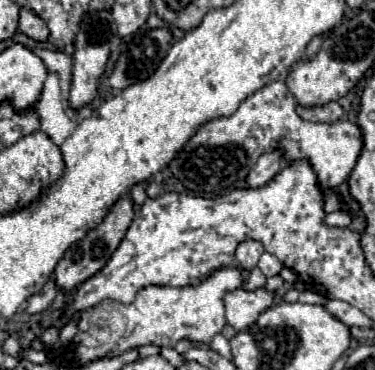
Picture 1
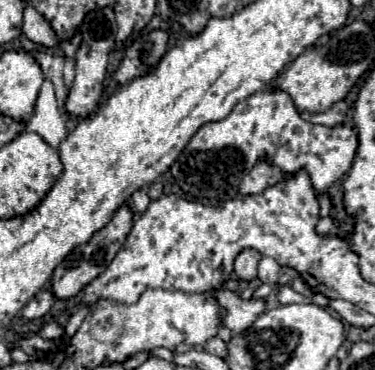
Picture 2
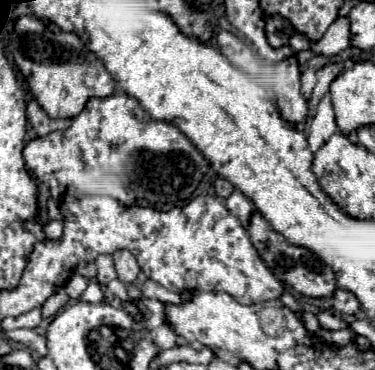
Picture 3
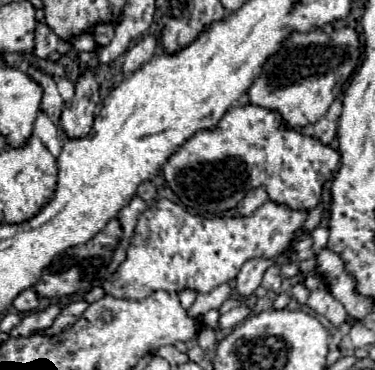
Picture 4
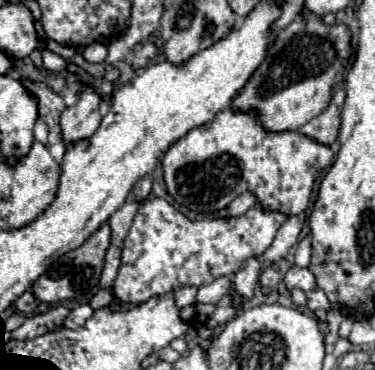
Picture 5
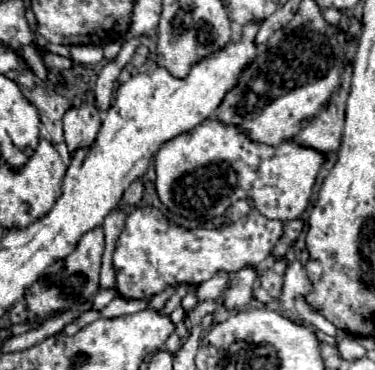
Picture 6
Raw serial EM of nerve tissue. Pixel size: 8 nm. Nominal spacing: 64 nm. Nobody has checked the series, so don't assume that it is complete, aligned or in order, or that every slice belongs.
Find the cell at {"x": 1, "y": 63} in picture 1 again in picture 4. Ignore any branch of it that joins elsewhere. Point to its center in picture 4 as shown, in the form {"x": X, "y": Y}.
{"x": 1, "y": 100}

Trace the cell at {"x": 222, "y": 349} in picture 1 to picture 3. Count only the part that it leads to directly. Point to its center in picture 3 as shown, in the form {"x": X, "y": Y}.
{"x": 164, "y": 337}

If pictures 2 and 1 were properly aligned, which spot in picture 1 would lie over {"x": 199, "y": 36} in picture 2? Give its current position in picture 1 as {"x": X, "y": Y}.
{"x": 197, "y": 33}

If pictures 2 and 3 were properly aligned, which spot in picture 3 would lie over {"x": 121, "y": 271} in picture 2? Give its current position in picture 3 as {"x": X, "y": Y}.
{"x": 255, "y": 272}

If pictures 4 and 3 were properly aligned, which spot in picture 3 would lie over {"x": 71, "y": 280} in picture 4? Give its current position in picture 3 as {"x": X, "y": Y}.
{"x": 306, "y": 283}

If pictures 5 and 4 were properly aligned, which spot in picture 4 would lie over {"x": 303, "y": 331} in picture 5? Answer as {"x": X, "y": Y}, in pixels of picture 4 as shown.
{"x": 301, "y": 335}

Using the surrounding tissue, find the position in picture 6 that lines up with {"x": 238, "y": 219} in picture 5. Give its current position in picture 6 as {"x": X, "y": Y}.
{"x": 243, "y": 218}

